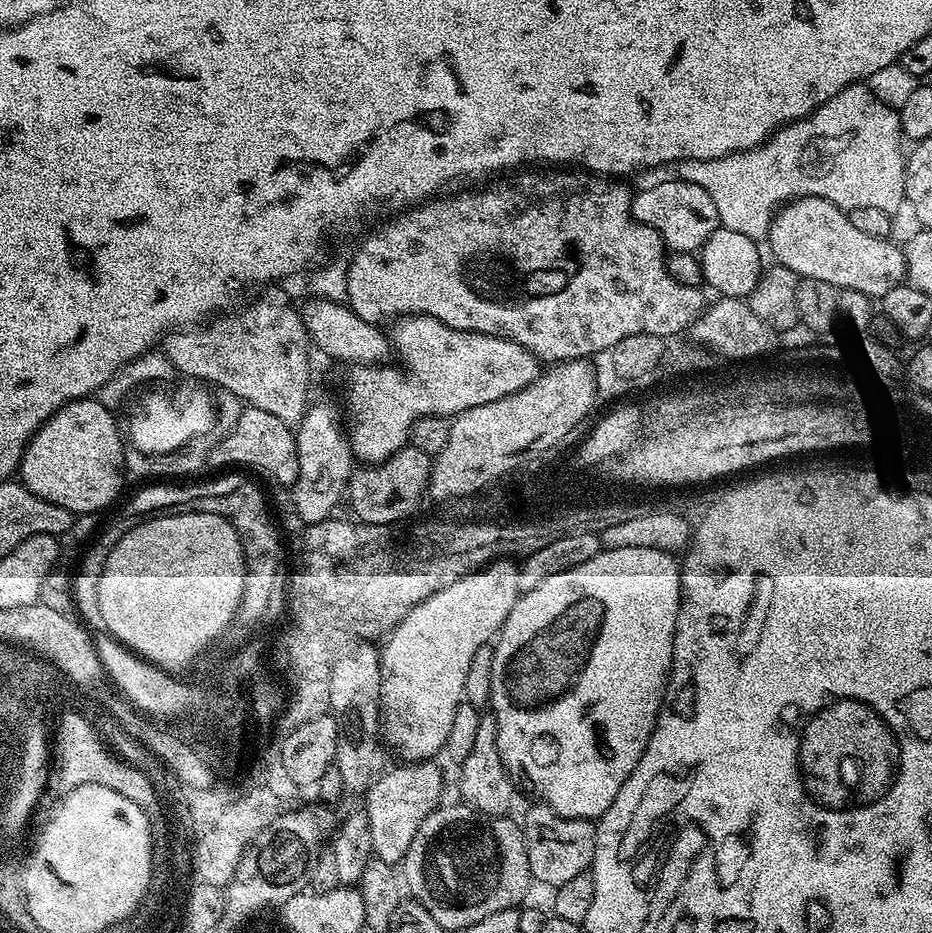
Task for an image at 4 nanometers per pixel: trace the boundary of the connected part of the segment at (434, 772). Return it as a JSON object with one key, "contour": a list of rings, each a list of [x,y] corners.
{"contour":[[[416,762],[400,767],[404,768],[381,771],[362,796],[362,811],[369,819],[375,859],[393,866],[403,861],[406,850],[410,850],[410,842],[414,842],[414,834],[418,834],[418,826],[422,826],[422,822],[426,822],[428,815],[441,807],[445,799],[444,776],[436,762]]]}

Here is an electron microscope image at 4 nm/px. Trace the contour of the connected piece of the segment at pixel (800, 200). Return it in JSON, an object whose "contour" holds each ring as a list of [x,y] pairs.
{"contour":[[[798,197],[796,200],[791,200],[788,203],[784,204],[780,208],[779,212],[776,213],[776,216],[772,220],[772,225],[769,226],[768,232],[766,235],[766,243],[768,242],[769,246],[772,247],[772,252],[776,257],[774,257],[775,263],[786,266],[790,270],[794,270],[794,274],[798,277],[801,277],[806,280],[817,280],[818,282],[826,282],[830,286],[835,288],[849,288],[850,290],[862,290],[862,294],[871,296],[873,298],[883,298],[887,292],[894,290],[894,286],[905,283],[906,273],[908,267],[904,261],[904,249],[898,243],[891,244],[893,241],[891,239],[882,237],[882,236],[871,236],[870,234],[862,234],[862,230],[858,230],[858,226],[854,226],[854,222],[850,222],[847,211],[843,208],[838,207],[834,202],[827,201],[826,198],[820,197]]]}

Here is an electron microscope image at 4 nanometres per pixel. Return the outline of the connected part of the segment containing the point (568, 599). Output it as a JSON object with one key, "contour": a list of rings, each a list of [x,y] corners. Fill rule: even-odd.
{"contour":[[[630,546],[626,550],[605,548],[590,558],[590,562],[582,562],[582,566],[574,566],[562,574],[550,574],[550,578],[538,582],[538,586],[521,594],[514,606],[508,609],[506,622],[500,625],[492,653],[490,715],[497,722],[497,744],[502,762],[513,777],[521,776],[540,795],[537,797],[543,803],[549,804],[566,818],[595,821],[603,816],[610,802],[614,802],[618,790],[622,790],[622,782],[626,782],[634,766],[638,766],[650,742],[650,734],[656,725],[660,708],[664,705],[668,675],[672,673],[672,647],[680,609],[680,565],[681,561],[671,552],[646,550],[638,546]]]}

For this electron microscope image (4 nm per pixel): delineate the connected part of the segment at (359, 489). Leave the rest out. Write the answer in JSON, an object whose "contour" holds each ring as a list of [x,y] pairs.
{"contour":[[[411,446],[399,448],[380,464],[357,467],[348,479],[346,504],[352,507],[351,515],[362,524],[393,526],[404,520],[416,508],[416,503],[428,491],[428,479],[432,473],[433,457]]]}

